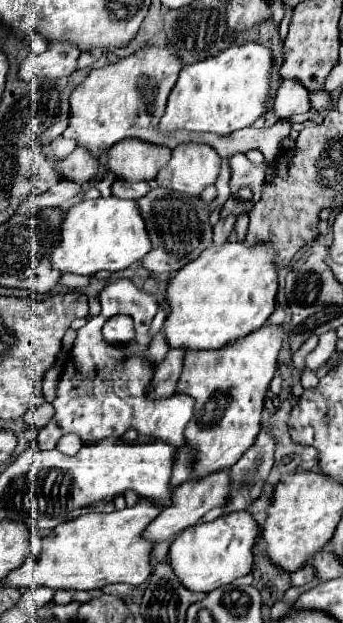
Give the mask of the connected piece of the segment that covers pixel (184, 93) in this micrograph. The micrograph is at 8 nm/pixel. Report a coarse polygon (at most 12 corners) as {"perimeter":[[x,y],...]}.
{"perimeter":[[269,47],[183,67],[159,131],[229,135],[267,107]]}

